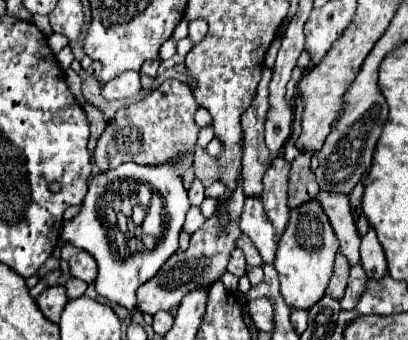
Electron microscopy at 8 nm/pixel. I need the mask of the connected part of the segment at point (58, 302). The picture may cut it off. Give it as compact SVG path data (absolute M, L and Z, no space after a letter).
M53 285L53 287L47 287L37 299L37 307L43 311L43 315L53 321L53 323L59 323L59 315L67 303L67 295L63 291L63 285Z

